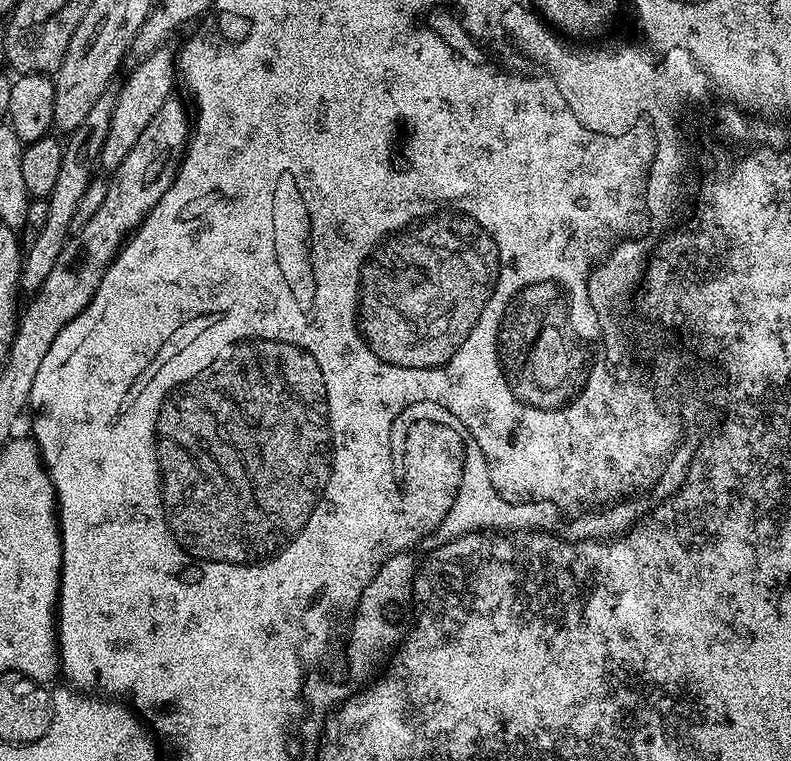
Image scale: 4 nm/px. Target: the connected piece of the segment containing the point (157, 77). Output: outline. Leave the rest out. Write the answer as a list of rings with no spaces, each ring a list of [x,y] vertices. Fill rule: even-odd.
[[[168,46],[159,48],[145,60],[139,61],[135,65],[137,68],[125,78],[124,85],[118,88],[114,114],[110,118],[110,130],[100,151],[101,169],[115,170],[120,165],[122,158],[126,158],[126,154],[130,154],[130,150],[137,144],[142,130],[150,126],[154,114],[158,114],[158,110],[162,110],[164,103],[173,95],[172,87],[178,84],[178,56],[170,49]]]

